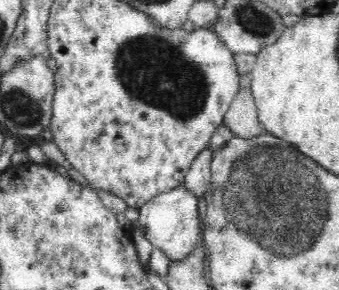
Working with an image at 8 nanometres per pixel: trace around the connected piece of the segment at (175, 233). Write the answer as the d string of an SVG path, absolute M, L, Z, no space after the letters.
M183 185L154 196L137 210L139 215L135 228L141 230L153 247L160 249L171 263L184 261L192 251L199 247L201 218L199 217L197 198Z

